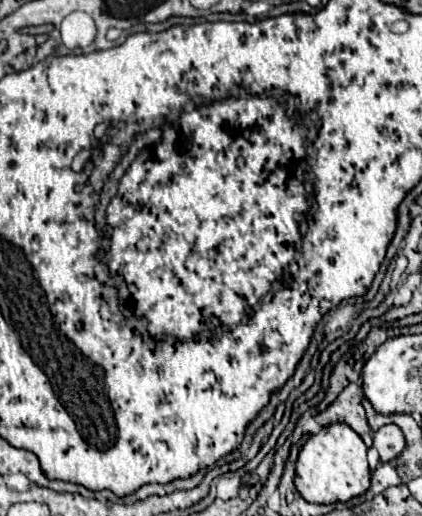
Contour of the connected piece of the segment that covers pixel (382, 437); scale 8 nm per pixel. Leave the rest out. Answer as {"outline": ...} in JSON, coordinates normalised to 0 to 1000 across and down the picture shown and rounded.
{"outline":[[[917,822],[884,841],[884,868],[893,868],[903,895],[936,891],[960,868],[960,845],[936,822]]]}

